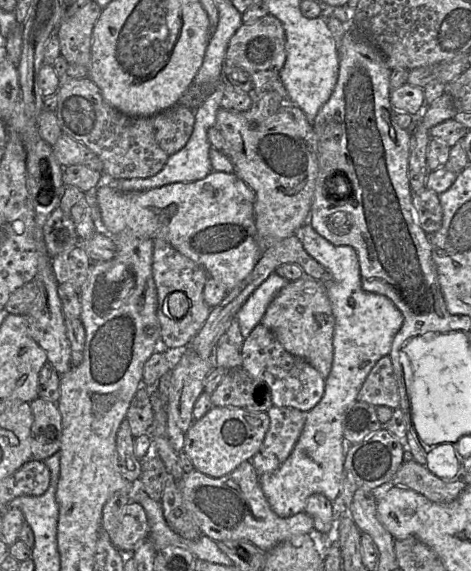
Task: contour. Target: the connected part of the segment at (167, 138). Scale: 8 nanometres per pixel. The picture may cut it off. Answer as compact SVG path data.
M177 104L151 118L155 140L167 155L175 154L187 144L194 128L194 110Z

